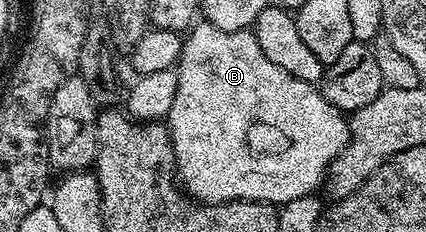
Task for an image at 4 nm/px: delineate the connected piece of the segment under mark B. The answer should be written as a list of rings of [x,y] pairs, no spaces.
[[[198,23],[185,34],[182,43],[182,55],[178,58],[176,66],[178,70],[178,86],[176,87],[176,99],[172,99],[172,107],[168,114],[168,128],[170,138],[174,144],[174,163],[176,177],[181,188],[193,200],[203,205],[219,205],[225,201],[264,201],[268,205],[281,207],[287,205],[292,199],[309,197],[315,192],[317,185],[325,182],[330,164],[336,159],[336,155],[350,141],[350,126],[342,110],[332,107],[328,99],[324,99],[321,88],[315,87],[311,82],[301,81],[288,71],[276,67],[271,63],[268,55],[260,51],[260,43],[256,43],[253,32],[250,29],[240,31],[220,31],[220,27]]]

